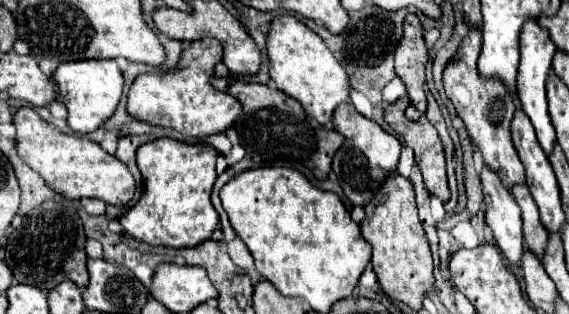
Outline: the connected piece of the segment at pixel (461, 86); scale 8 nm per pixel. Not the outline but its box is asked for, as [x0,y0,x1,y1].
[443,30,525,190]

